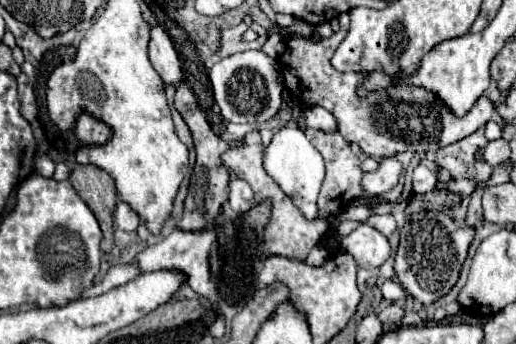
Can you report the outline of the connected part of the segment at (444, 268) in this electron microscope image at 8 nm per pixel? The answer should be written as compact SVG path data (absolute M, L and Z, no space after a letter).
M431 213L431 221L409 221L409 225L401 229L399 251L395 255L399 283L423 305L437 301L455 285L471 239L473 229L457 227L457 223L443 213Z

